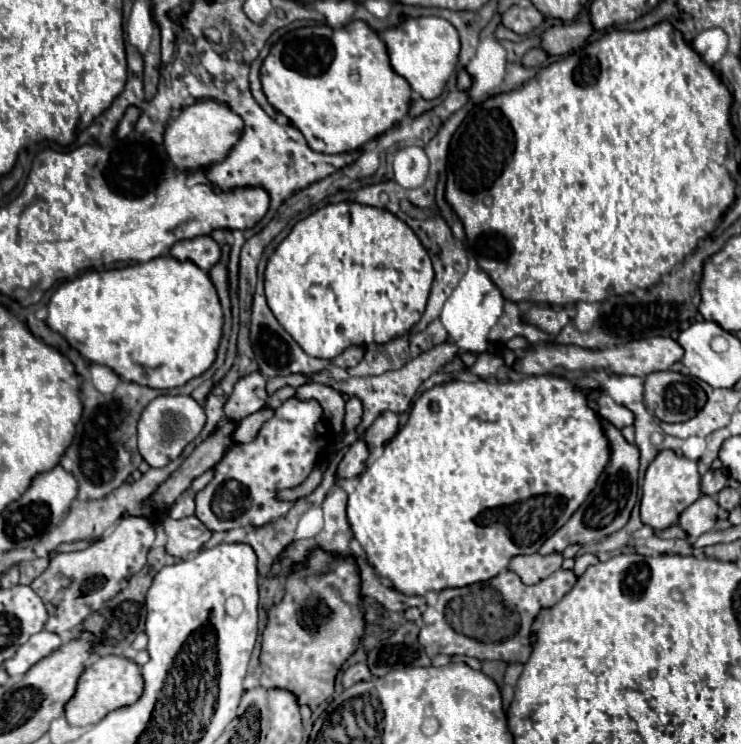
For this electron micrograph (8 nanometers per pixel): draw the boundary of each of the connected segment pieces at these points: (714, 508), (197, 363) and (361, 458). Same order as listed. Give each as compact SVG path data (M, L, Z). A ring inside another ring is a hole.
M700 496L694 504L690 504L690 508L686 508L678 520L678 524L682 526L682 530L686 530L688 536L698 538L704 532L710 532L716 524L716 512L718 512L718 504L712 496Z
M160 256L120 270L90 270L58 286L48 302L46 324L92 364L112 368L120 378L148 388L178 388L204 374L216 360L222 338L222 306L208 274L196 264Z
M358 438L344 454L342 462L338 464L338 480L340 478L356 478L364 472L366 460L370 456L370 450L362 438Z

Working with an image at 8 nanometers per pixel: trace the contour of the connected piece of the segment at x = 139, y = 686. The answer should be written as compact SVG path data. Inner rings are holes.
M114 654L98 656L90 662L90 666L82 672L78 680L76 694L70 698L70 702L64 708L66 720L72 726L98 724L108 712L124 708L124 706L132 706L134 702L138 702L142 692L144 692L144 678L138 664L134 664L132 660L124 656L114 656Z

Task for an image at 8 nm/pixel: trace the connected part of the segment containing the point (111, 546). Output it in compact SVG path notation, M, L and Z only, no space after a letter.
M128 516L118 520L112 536L94 542L86 550L56 554L50 560L50 566L32 582L32 590L40 594L48 608L50 618L44 628L54 634L64 634L70 632L74 626L80 626L90 616L90 612L101 610L102 604L108 598L114 598L122 590L122 584L126 584L136 572L142 570L152 542L152 520Z

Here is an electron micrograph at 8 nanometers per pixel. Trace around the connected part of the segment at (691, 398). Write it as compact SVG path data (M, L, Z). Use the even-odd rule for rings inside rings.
M666 370L644 380L644 402L662 422L686 422L706 404L700 380Z

